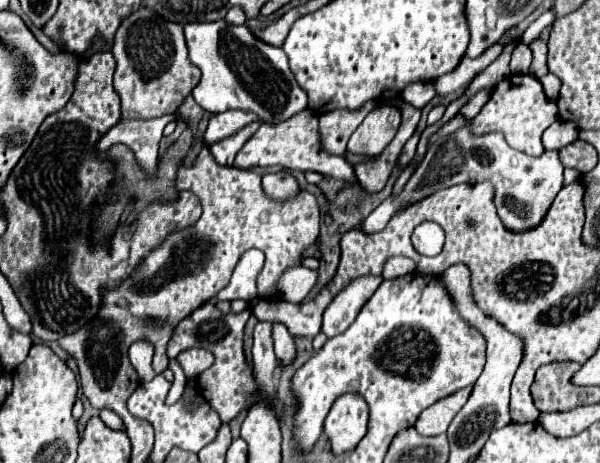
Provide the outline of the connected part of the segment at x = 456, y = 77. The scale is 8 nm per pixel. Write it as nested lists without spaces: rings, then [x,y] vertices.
[[[493,45],[489,47],[485,53],[481,53],[481,57],[471,59],[471,57],[463,57],[461,63],[447,75],[439,77],[435,81],[437,87],[437,95],[447,95],[447,93],[461,93],[475,75],[479,75],[491,61],[495,61],[501,53],[501,45]]]

